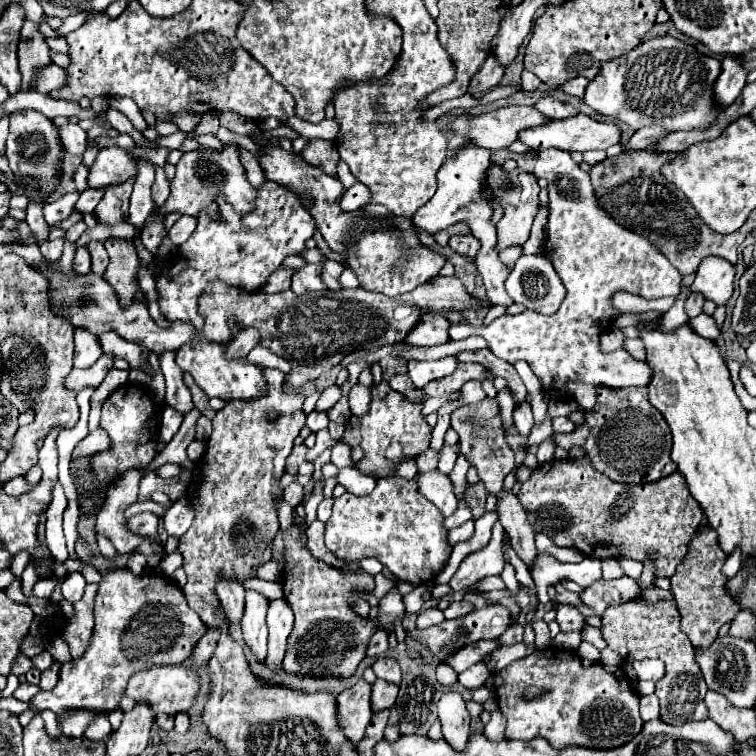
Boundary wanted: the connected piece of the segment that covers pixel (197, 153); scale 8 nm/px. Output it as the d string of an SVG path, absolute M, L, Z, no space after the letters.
M229 144L225 150L193 150L185 152L183 158L177 162L177 174L171 180L171 194L169 200L159 208L159 216L165 216L169 212L189 214L197 216L197 212L217 212L217 196L223 196L227 204L233 204L235 212L253 212L253 196L257 196L257 190L249 184L245 168L239 162L239 152L233 144Z

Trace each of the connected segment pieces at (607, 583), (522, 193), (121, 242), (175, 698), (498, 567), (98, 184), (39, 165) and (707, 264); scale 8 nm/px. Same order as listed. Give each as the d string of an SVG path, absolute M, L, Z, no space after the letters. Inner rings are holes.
M621 576L615 580L595 580L591 586L587 586L581 592L581 600L583 604L587 604L589 608L593 608L597 614L601 614L607 606L611 604L621 604L621 602L629 602L633 598L645 598L647 602L657 602L659 598L671 598L669 590L661 590L661 588L651 588L651 590L643 590L637 586L637 582L629 576Z
M491 162L487 172L489 172L489 184L493 184L493 200L501 200L503 208L503 218L497 222L497 250L501 252L503 248L509 248L513 244L523 244L529 238L529 230L539 208L539 184L533 174L521 168L505 172L503 166L497 162Z
M107 238L105 248L109 252L109 268L105 272L105 280L115 288L121 306L129 306L129 302L141 292L139 288L139 270L141 258L135 248L135 240L125 238Z
M175 664L175 666L149 668L149 670L143 670L135 676L131 676L127 690L125 690L125 696L133 698L135 702L137 700L149 700L149 708L153 708L155 714L161 714L161 712L179 714L179 712L189 710L197 692L199 692L199 680L197 680L195 672L185 668L185 666Z
M497 522L493 526L493 536L489 540L489 544L473 554L469 554L457 568L455 576L451 578L449 586L451 590L463 590L467 586L477 584L479 580L493 576L493 574L501 574L503 570L503 540L504 528Z
M103 148L93 166L89 168L87 186L89 188L105 188L111 184L121 184L127 178L137 176L135 158L121 148Z
M19 110L9 114L9 138L7 138L7 150L5 156L9 160L9 168L17 178L21 176L33 176L39 178L45 186L51 190L57 184L57 174L59 174L59 164L63 160L63 148L61 142L57 140L57 132L49 118L45 118L37 110ZM51 158L51 164L49 164Z
M709 256L701 260L697 268L697 278L691 284L691 292L701 292L715 304L727 304L733 294L735 266L719 256Z

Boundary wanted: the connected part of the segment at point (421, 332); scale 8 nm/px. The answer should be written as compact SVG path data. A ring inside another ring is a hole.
M425 316L417 328L413 328L413 332L407 336L405 342L409 344L417 344L417 346L437 346L437 344L445 344L449 342L449 328L451 322L443 316Z

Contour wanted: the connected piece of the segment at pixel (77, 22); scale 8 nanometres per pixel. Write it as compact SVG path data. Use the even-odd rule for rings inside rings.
M84 10L73 16L69 16L63 20L62 26L57 29L58 33L61 33L62 36L66 36L70 32L79 28L89 17L94 15L96 12Z

